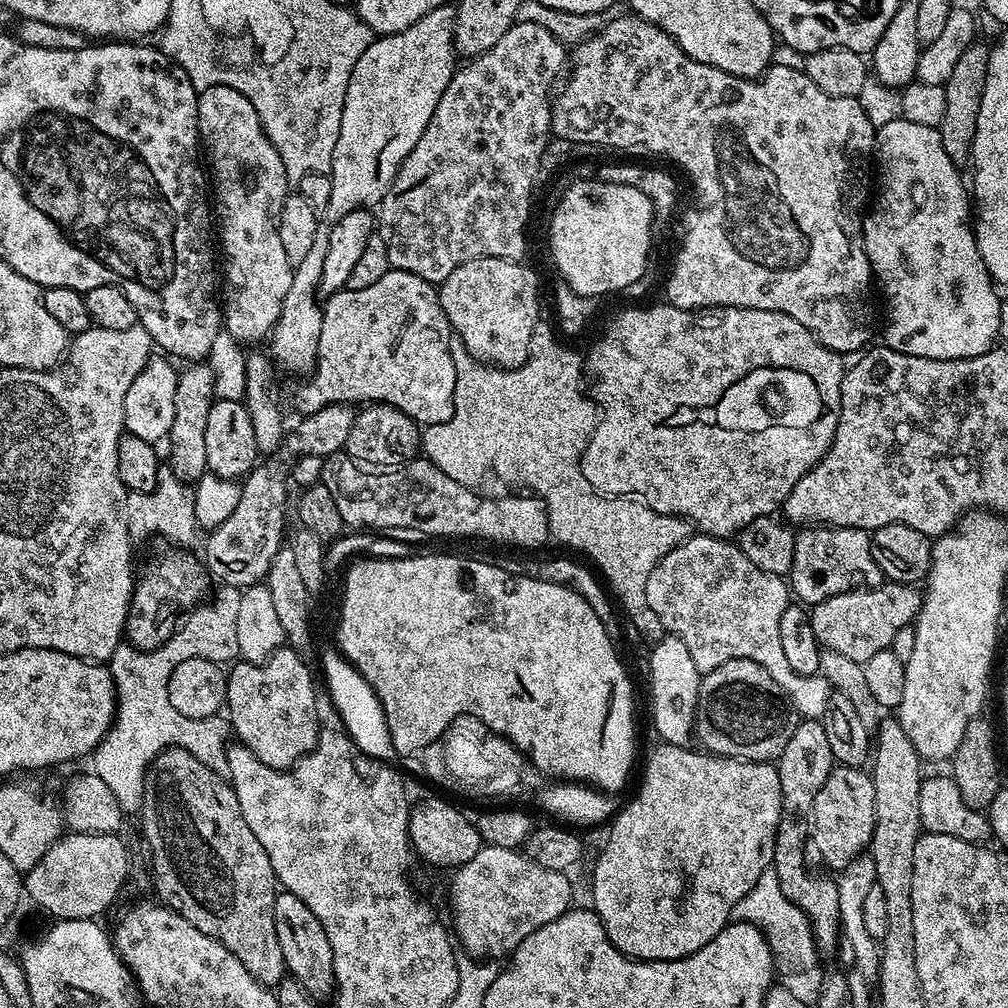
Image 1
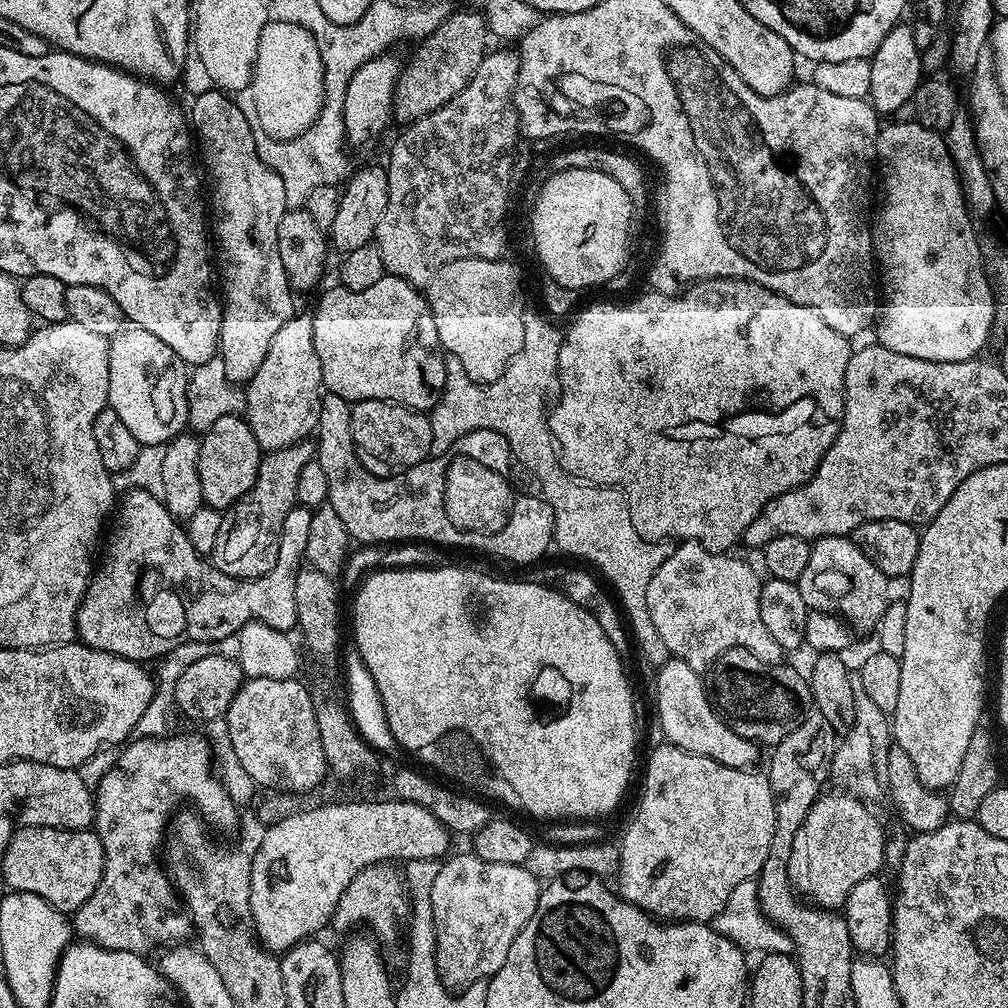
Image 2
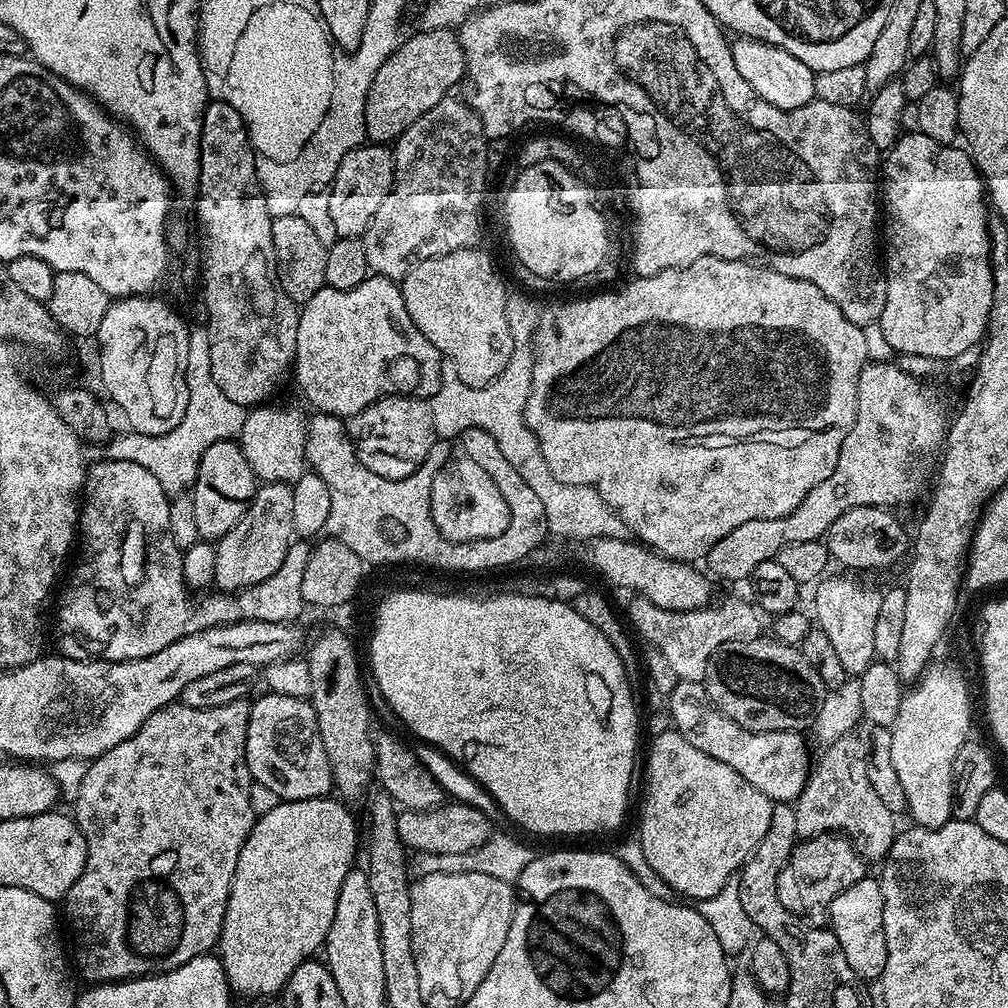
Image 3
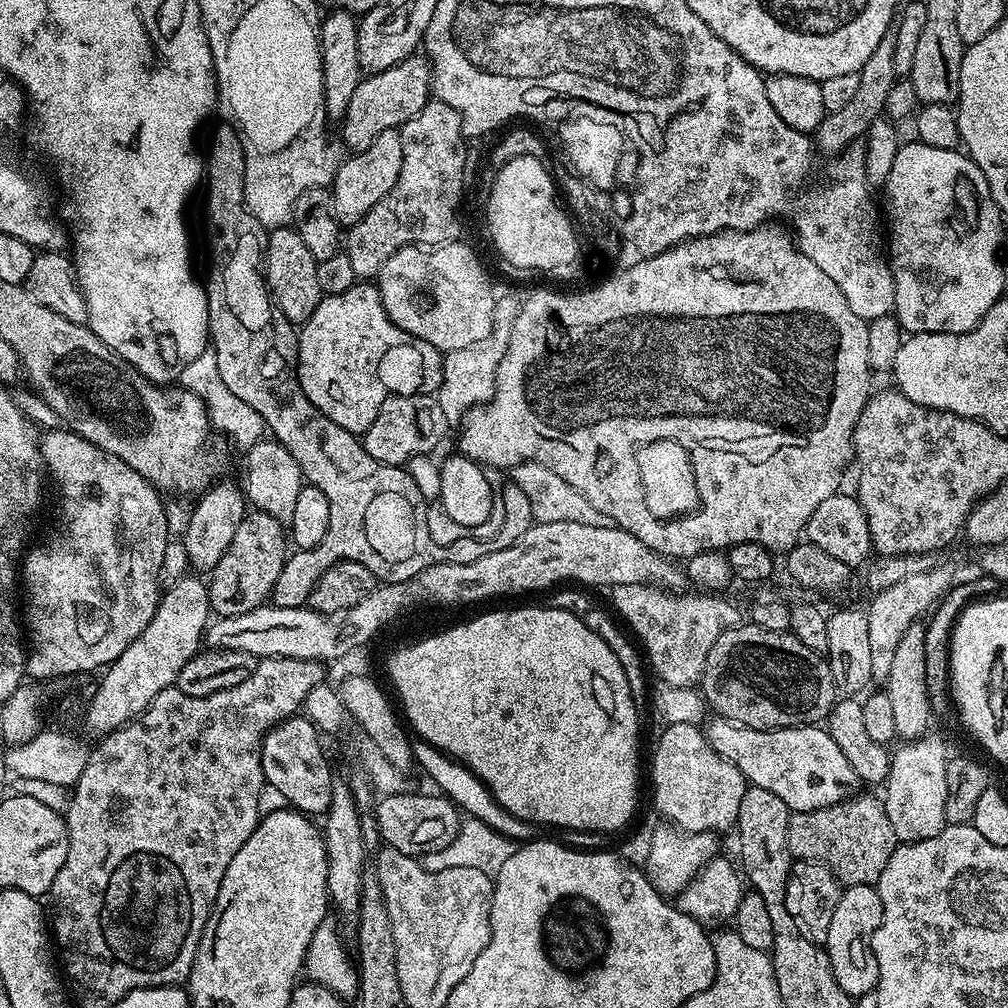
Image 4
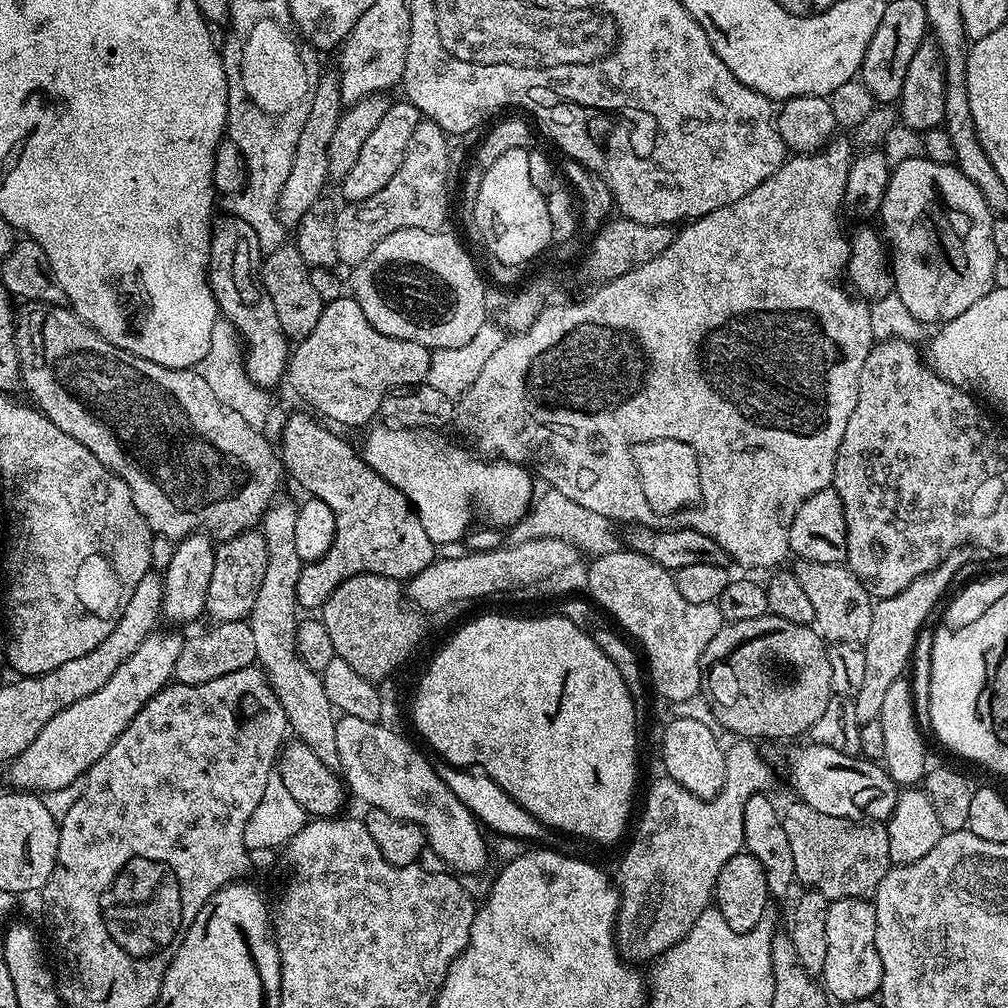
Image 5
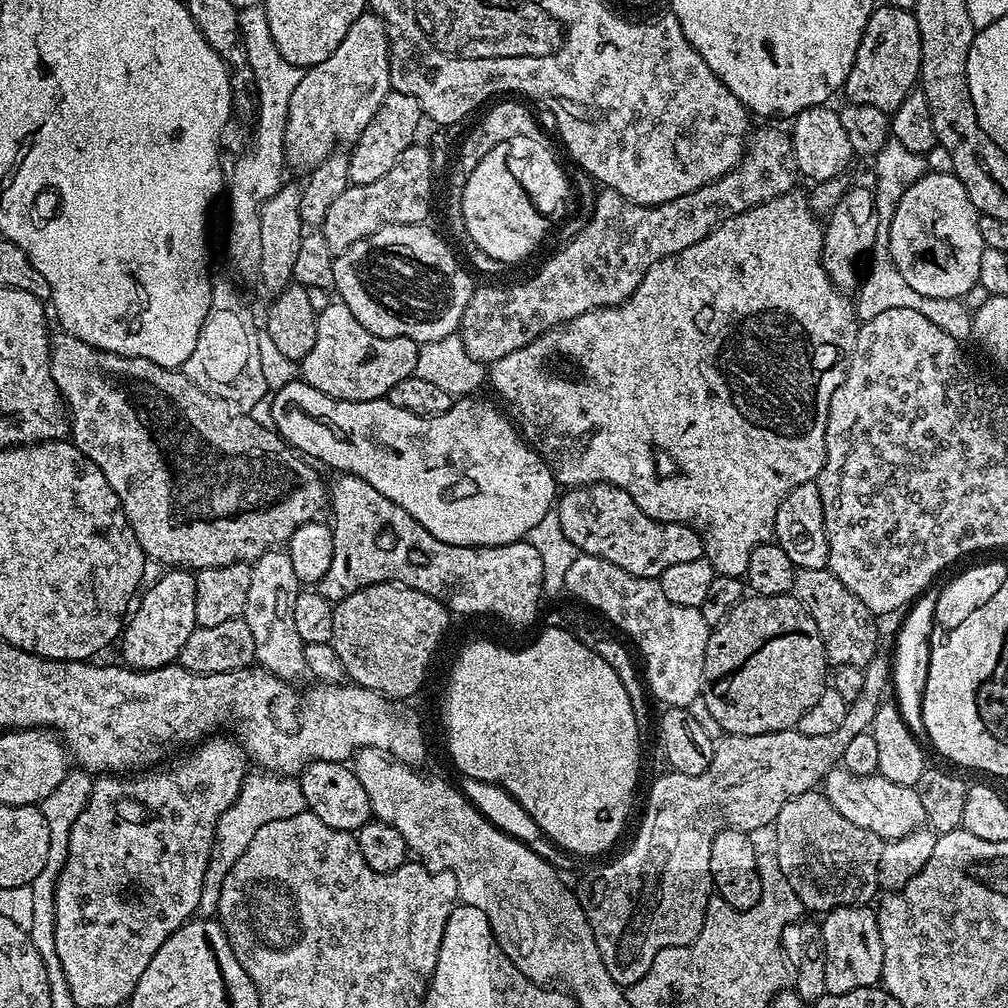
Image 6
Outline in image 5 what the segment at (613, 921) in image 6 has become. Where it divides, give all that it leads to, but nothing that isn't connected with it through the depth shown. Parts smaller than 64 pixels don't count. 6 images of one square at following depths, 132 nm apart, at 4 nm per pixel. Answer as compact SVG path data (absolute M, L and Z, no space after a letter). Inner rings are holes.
M967 547L955 548L948 557L926 574L914 578L906 590L894 594L885 600L877 599L872 606L870 618L870 634L866 634L863 650L866 654L866 670L862 681L862 690L854 697L856 705L854 714L862 725L871 720L880 719L882 701L893 682L905 679L912 663L912 651L916 645L918 634L925 631L928 615L941 607L940 599L948 588L948 583L960 572L960 567L968 560ZM736 742L731 749L727 749L728 757L728 777L724 783L723 790L717 796L713 796L710 800L699 800L694 794L690 794L690 790L686 790L682 786L678 786L678 782L661 778L652 784L652 789L648 792L648 797L644 800L644 813L640 816L640 825L636 828L636 837L632 840L632 845L628 848L628 853L620 860L620 880L618 876L618 887L620 890L620 908L616 912L616 948L620 951L621 957L628 962L637 962L636 960L655 961L657 956L661 956L666 950L670 950L677 942L684 939L684 936L698 922L698 918L703 916L704 911L713 903L714 893L716 890L716 879L722 870L722 866L726 866L726 862L730 858L734 858L736 853L744 848L744 811L746 810L746 802L752 796L759 796L769 791L768 787L772 784L772 772L768 769L766 761L760 757L760 752L755 748L752 742Z

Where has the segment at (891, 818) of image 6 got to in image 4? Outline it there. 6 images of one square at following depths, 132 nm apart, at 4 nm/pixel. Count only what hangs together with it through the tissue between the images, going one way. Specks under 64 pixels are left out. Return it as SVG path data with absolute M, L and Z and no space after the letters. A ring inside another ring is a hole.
M723 718L707 721L706 735L710 746L743 774L751 787L765 788L782 798L792 812L813 812L842 802L861 787L858 774L846 762L846 754L838 750L838 742L830 738L827 727L801 726L758 730L742 728Z

